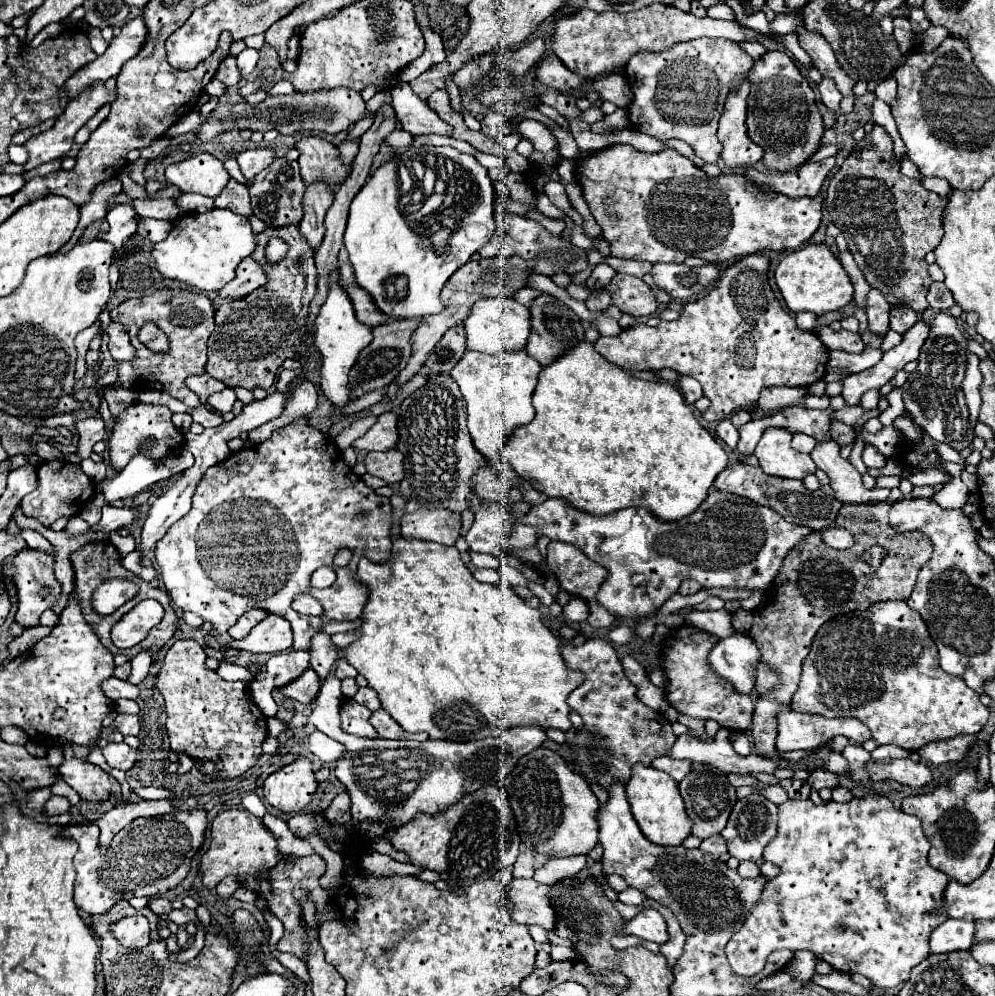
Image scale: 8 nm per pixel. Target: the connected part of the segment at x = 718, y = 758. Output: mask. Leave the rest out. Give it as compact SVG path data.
M721 728L715 736L713 742L703 742L695 738L693 734L681 734L673 748L669 750L669 756L673 758L687 758L691 762L701 762L709 764L721 772L737 772L737 774L775 774L777 772L777 762L771 758L763 758L759 754L749 754L749 756L739 756L735 754L731 740L729 740L729 730Z

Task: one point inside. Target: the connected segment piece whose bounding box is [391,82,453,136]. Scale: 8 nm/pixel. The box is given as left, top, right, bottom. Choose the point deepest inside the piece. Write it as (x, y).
(414, 115)

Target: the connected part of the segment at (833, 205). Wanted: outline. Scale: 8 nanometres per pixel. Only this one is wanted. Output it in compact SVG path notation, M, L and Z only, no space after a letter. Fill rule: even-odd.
M873 126L871 134L863 138L863 146L865 148L859 154L851 154L849 158L845 158L841 168L829 180L827 200L825 200L827 212L835 222L835 226L841 228L843 236L847 238L849 252L853 254L861 272L865 274L869 286L881 290L891 306L907 306L915 312L925 312L929 308L925 296L929 292L929 284L933 282L927 272L925 254L935 250L935 246L943 238L943 218L945 218L947 200L931 194L929 190L923 188L923 184L911 182L911 178L901 174L899 166L895 166L897 162L891 152L893 142L881 126ZM883 252L899 252L899 254L885 258Z

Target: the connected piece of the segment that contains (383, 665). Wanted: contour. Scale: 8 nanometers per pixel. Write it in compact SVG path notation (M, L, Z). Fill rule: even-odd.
M397 538L393 540L393 554L387 564L373 564L367 558L359 562L357 576L359 582L369 586L369 600L363 610L363 624L357 628L361 638L345 648L345 660L367 680L367 686L373 688L381 700L383 710L389 712L389 716L405 730L405 732L427 732L433 740L451 740L451 742L471 742L471 740L483 740L487 736L499 736L501 732L515 728L515 726L539 726L543 730L557 728L567 732L571 728L569 719L569 704L567 696L585 680L585 674L579 670L569 670L565 666L565 660L559 652L559 640L553 636L553 632L545 626L545 620L539 610L527 606L513 590L499 588L491 584L477 582L471 572L461 562L461 554L455 546L447 548L437 542L423 542L423 540L405 540Z

